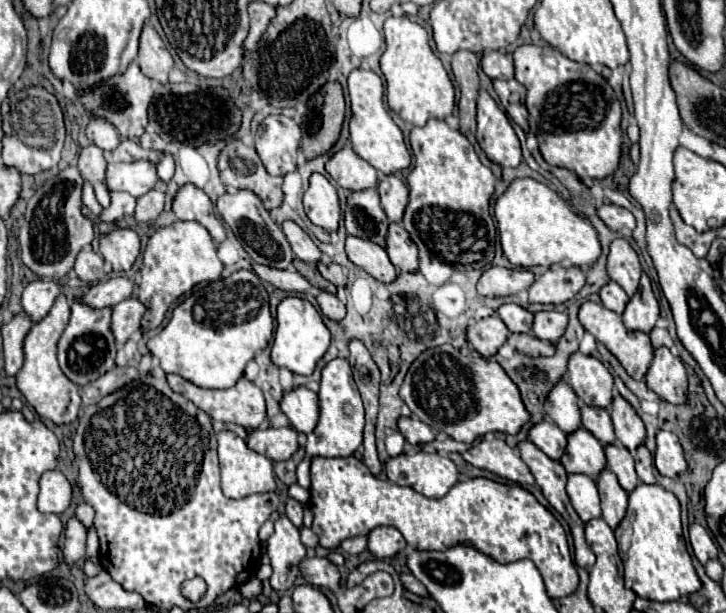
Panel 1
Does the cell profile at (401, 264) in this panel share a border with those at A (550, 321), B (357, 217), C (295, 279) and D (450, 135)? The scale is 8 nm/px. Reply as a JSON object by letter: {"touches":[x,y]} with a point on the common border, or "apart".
{"A":"apart","B":{"touches":[386,235]},"C":"apart","D":{"touches":[409,234]}}

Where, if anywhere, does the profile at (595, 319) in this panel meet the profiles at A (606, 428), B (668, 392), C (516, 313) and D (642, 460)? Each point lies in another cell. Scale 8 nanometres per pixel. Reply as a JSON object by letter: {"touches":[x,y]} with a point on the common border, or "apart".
{"A":"apart","B":{"touches":[649,365]},"C":"apart","D":"apart"}

